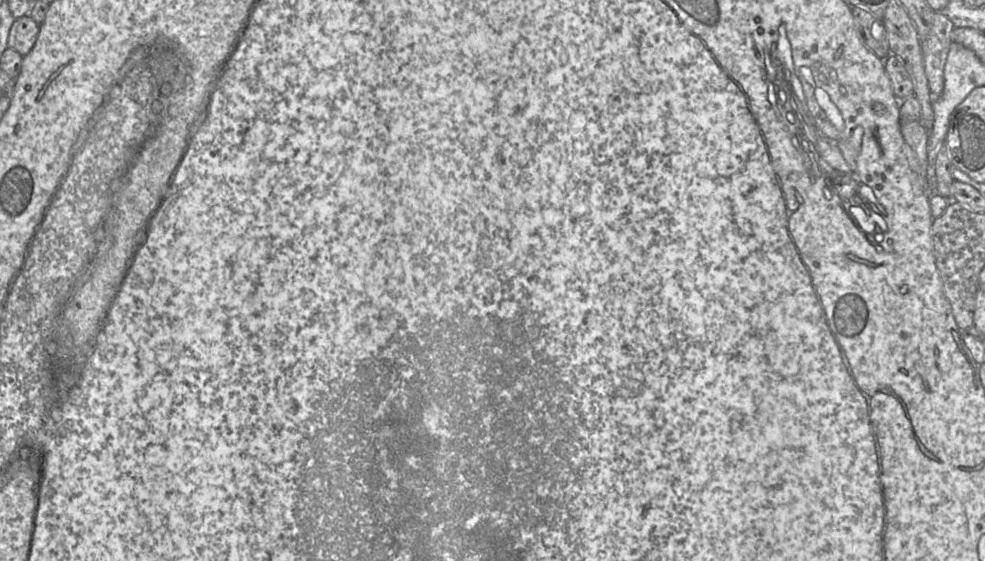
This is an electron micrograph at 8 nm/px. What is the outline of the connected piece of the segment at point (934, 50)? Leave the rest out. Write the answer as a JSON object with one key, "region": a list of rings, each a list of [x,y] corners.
{"region":[[[934,12],[927,36],[920,41],[931,103],[944,89],[944,68],[952,43],[953,23],[942,12]]]}

